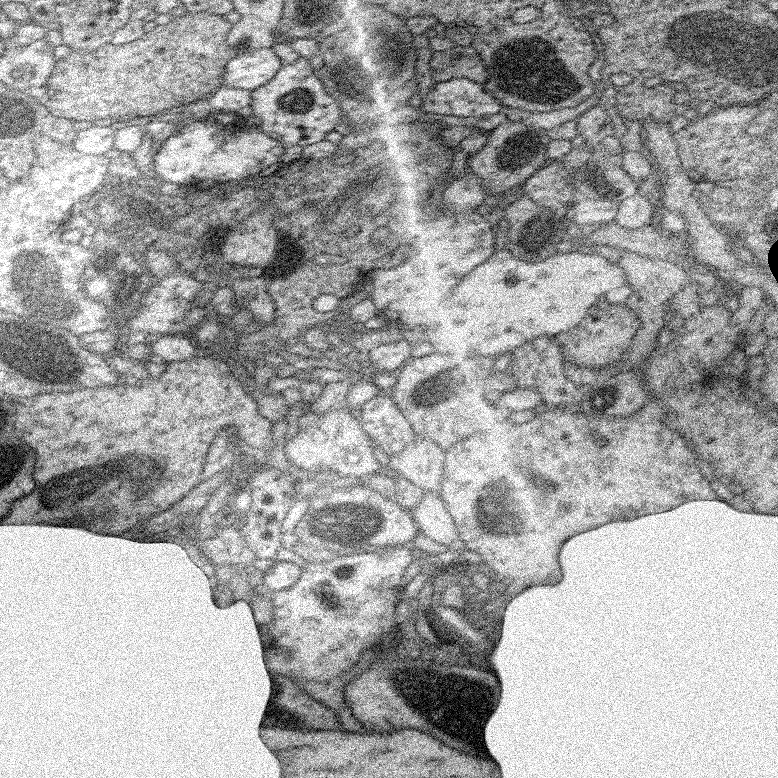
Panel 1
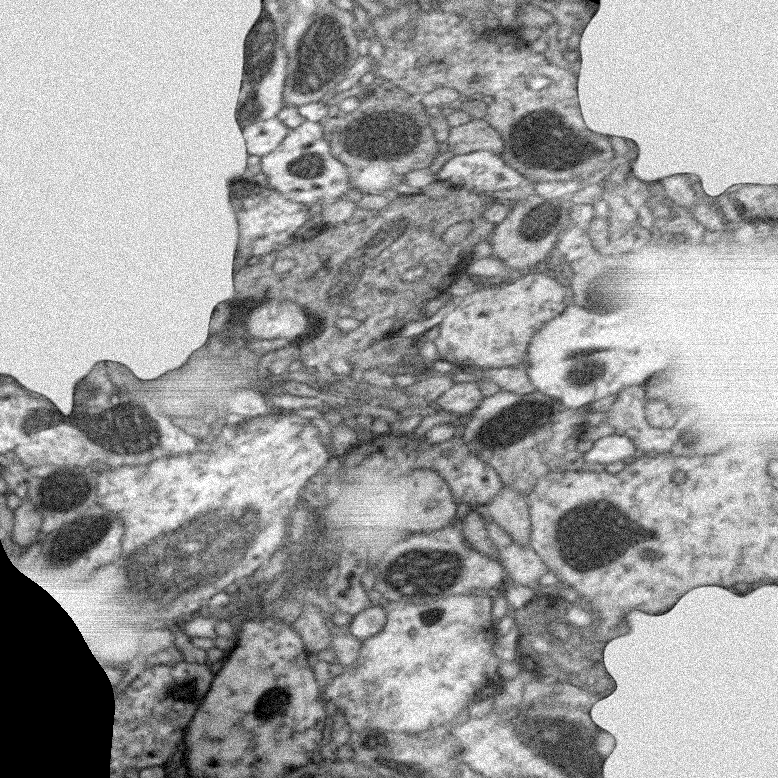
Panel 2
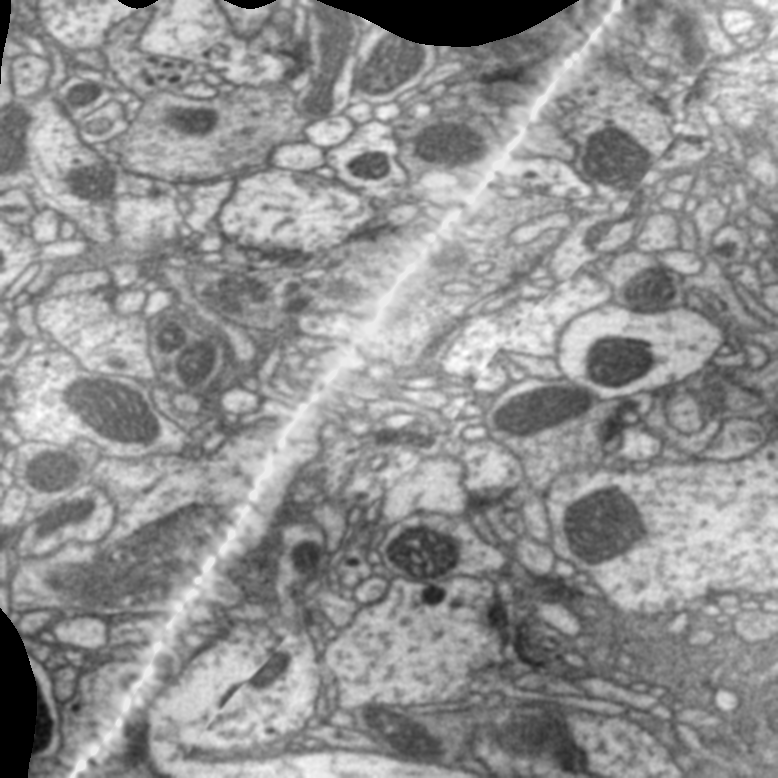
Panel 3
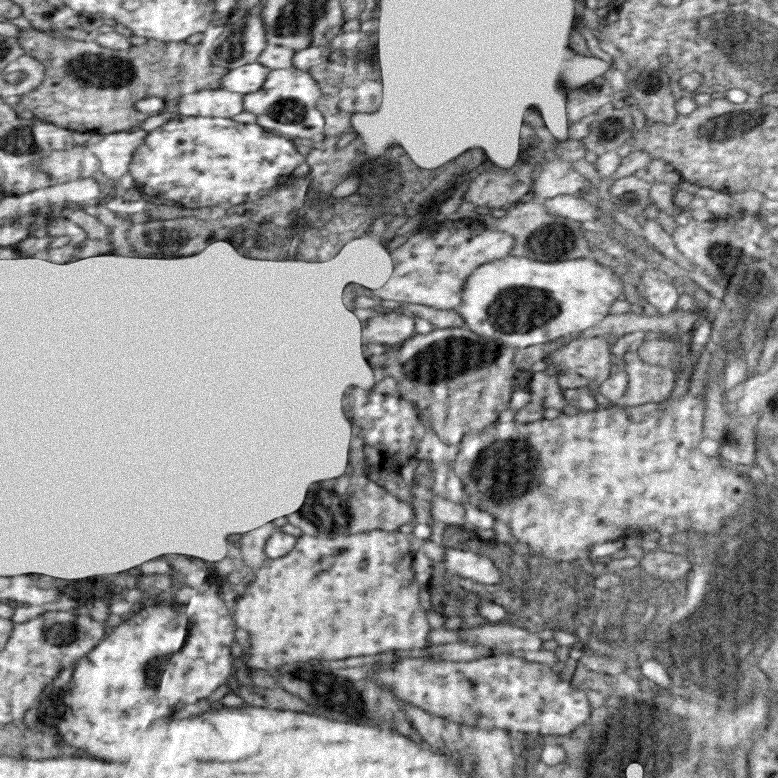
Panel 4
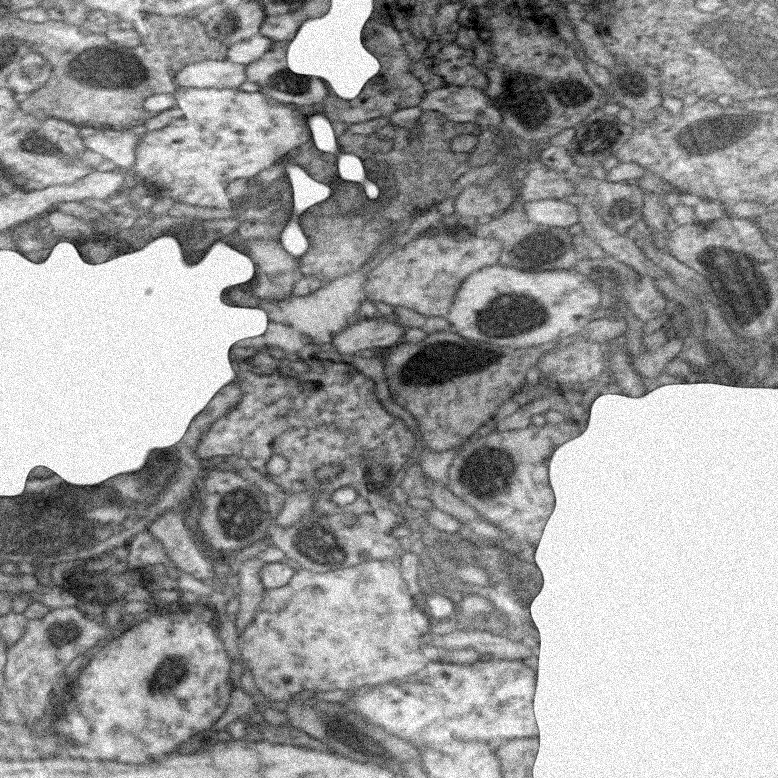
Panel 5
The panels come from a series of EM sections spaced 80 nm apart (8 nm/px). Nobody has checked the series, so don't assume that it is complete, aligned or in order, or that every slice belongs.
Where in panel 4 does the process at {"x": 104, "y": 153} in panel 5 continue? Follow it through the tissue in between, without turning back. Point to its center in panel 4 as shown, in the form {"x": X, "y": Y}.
{"x": 117, "y": 152}

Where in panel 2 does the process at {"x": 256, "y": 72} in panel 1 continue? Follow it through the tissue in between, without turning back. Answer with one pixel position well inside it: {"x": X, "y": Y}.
{"x": 263, "y": 138}

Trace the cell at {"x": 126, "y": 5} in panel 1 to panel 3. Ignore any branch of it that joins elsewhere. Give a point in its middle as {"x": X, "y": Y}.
{"x": 142, "y": 73}

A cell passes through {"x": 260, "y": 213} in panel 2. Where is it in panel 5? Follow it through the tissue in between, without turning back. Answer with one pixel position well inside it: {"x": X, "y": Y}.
{"x": 221, "y": 134}

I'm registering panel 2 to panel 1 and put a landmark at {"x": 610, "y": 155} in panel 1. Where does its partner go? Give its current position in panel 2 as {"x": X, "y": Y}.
{"x": 633, "y": 214}

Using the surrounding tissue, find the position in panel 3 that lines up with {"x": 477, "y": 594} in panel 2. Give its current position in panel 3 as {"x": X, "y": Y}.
{"x": 484, "y": 575}

